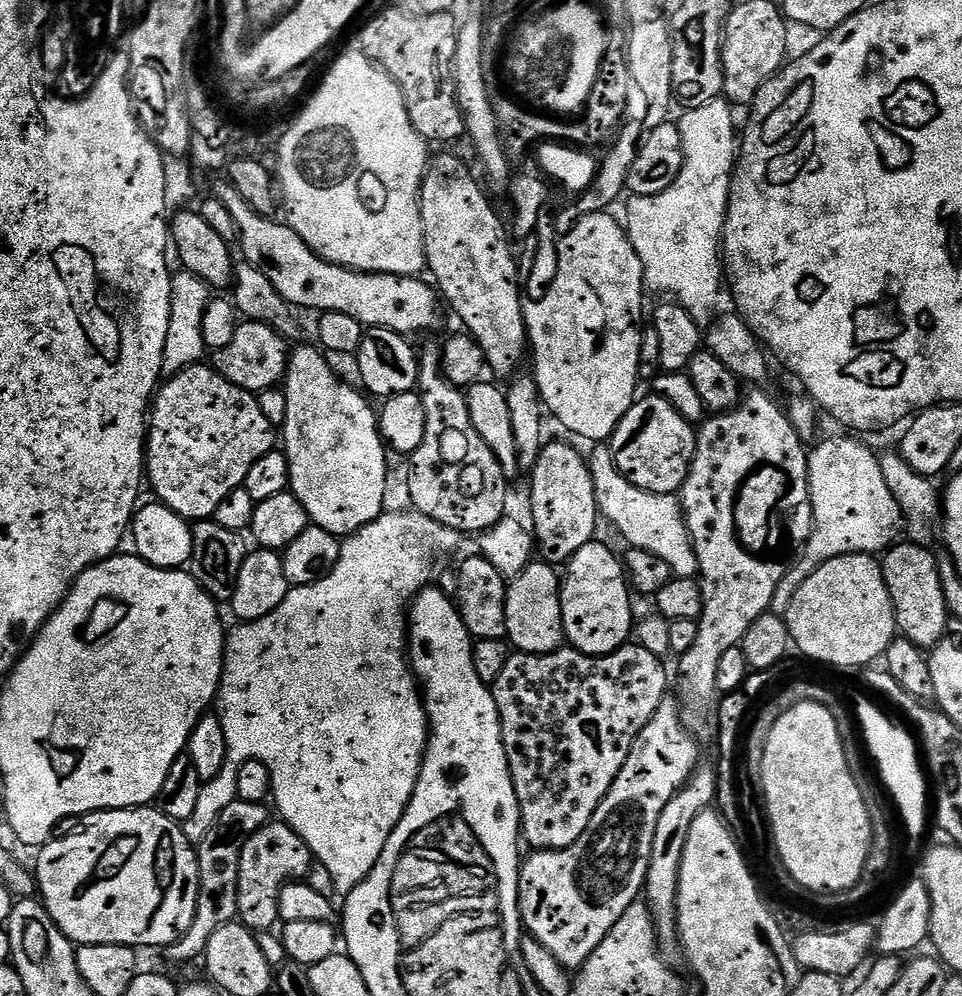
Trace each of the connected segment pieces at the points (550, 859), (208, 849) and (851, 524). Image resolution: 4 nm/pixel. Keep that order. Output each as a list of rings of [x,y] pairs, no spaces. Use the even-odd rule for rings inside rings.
[[[665,698],[638,734],[618,778],[590,818],[590,826],[586,826],[582,838],[561,852],[533,851],[532,857],[529,860],[527,857],[520,865],[520,919],[523,927],[527,935],[546,946],[546,950],[550,950],[550,954],[554,954],[554,958],[569,970],[579,969],[587,962],[588,956],[598,950],[606,934],[610,934],[614,922],[618,922],[618,918],[622,918],[622,914],[626,914],[629,906],[643,893],[658,818],[687,784],[696,771],[696,765],[701,763],[700,748],[680,717],[681,705],[673,700]]]
[[[235,800],[218,814],[216,819],[207,825],[202,842],[198,845],[196,857],[198,858],[198,874],[200,885],[198,886],[198,902],[194,922],[190,930],[181,940],[169,944],[166,955],[172,960],[197,960],[203,957],[208,949],[210,938],[222,926],[233,923],[237,919],[238,910],[238,862],[242,854],[242,846],[263,824],[269,823],[269,805],[251,804]],[[212,895],[212,896],[208,896]]]
[[[848,436],[821,439],[817,448],[808,452],[808,490],[814,497],[814,523],[802,551],[778,582],[771,607],[777,614],[787,613],[798,586],[826,562],[843,556],[883,553],[897,543],[896,535],[901,535],[900,507],[890,494],[890,486],[886,486],[880,456],[860,441],[863,439]]]

